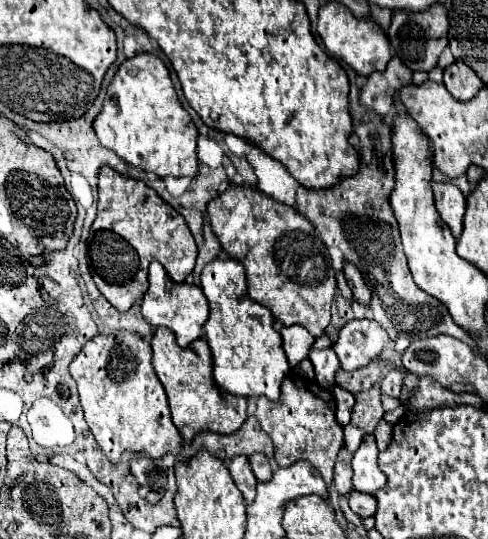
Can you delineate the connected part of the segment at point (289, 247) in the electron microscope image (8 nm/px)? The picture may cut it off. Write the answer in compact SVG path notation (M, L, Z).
M231 184L207 204L211 228L227 252L245 268L247 292L269 308L283 326L301 324L319 336L331 318L331 302L337 292L335 270L325 244L317 238L313 224L295 208L273 202L253 186Z

